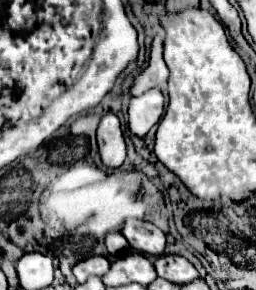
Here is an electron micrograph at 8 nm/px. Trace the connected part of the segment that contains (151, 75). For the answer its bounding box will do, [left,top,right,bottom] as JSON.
[131,36,167,96]

